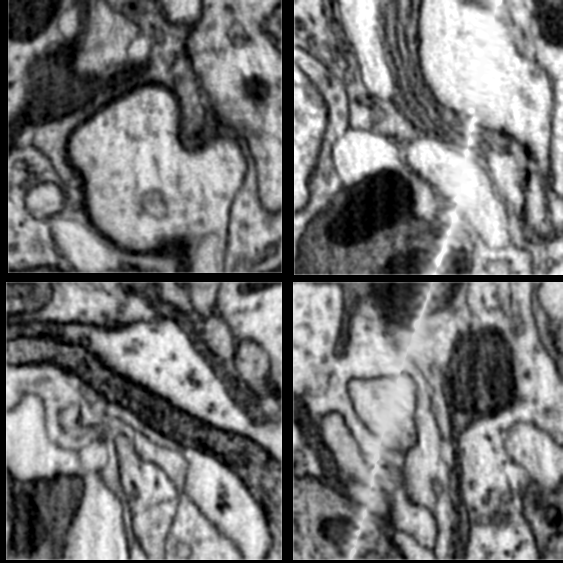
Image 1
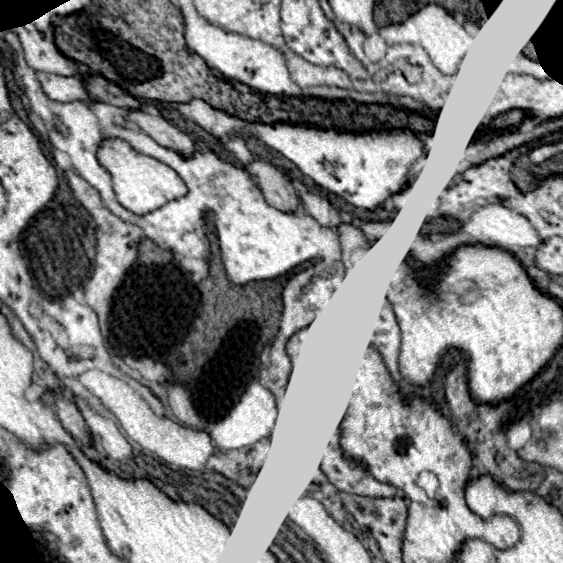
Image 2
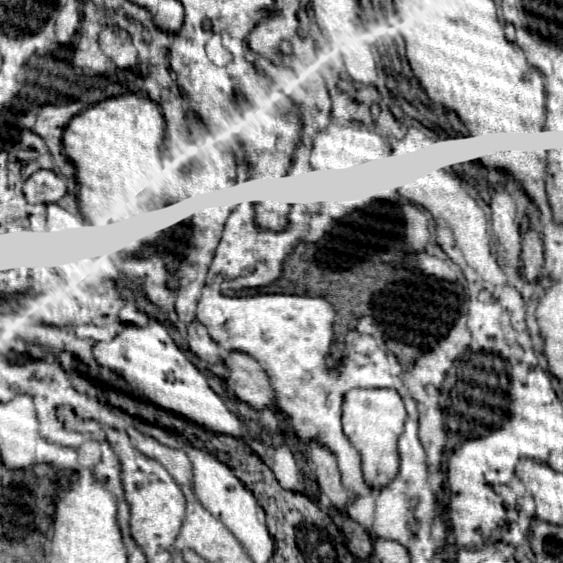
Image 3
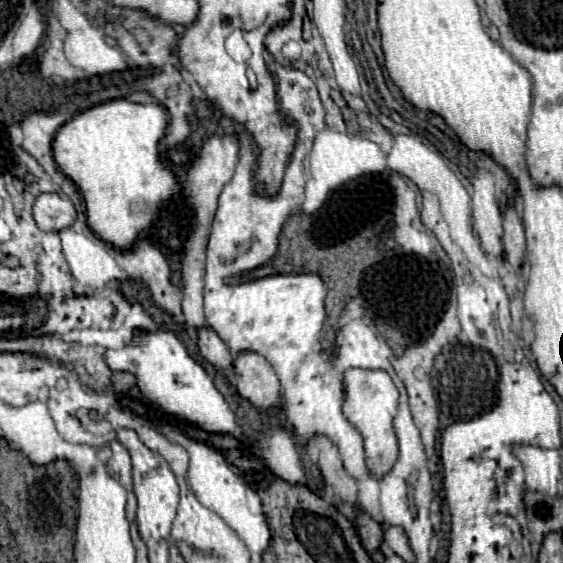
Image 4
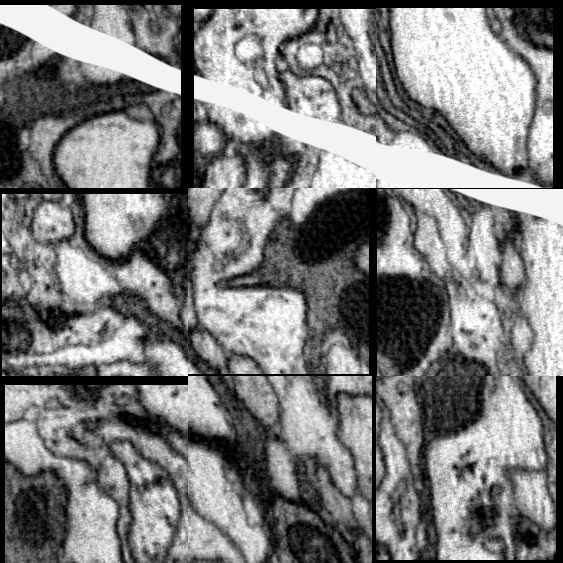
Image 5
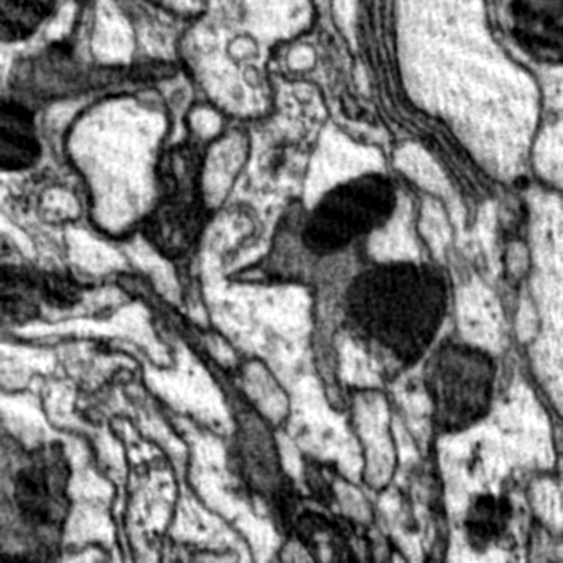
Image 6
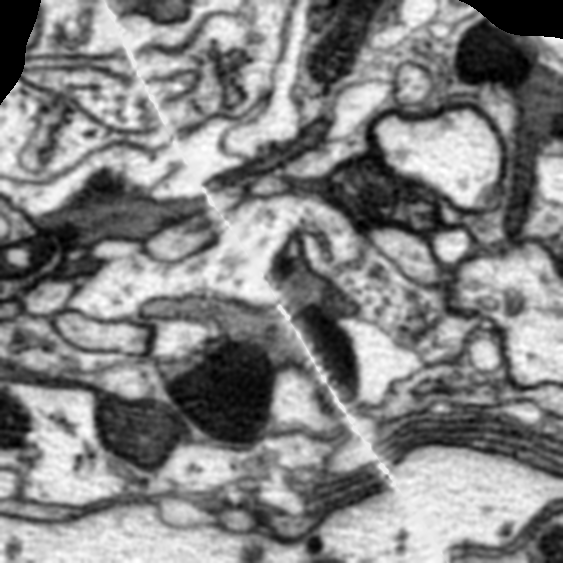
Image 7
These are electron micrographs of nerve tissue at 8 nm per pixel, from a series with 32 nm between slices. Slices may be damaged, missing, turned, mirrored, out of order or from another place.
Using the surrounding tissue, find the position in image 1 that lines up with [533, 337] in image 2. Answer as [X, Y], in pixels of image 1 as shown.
[107, 135]

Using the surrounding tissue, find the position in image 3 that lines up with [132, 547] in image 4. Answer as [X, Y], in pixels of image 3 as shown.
[121, 556]

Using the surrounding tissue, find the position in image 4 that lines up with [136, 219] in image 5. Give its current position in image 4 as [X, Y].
[137, 202]

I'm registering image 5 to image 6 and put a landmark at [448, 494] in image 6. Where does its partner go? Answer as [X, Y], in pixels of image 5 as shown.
[438, 500]

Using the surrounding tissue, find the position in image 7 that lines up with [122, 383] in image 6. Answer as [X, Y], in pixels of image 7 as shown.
[224, 94]

